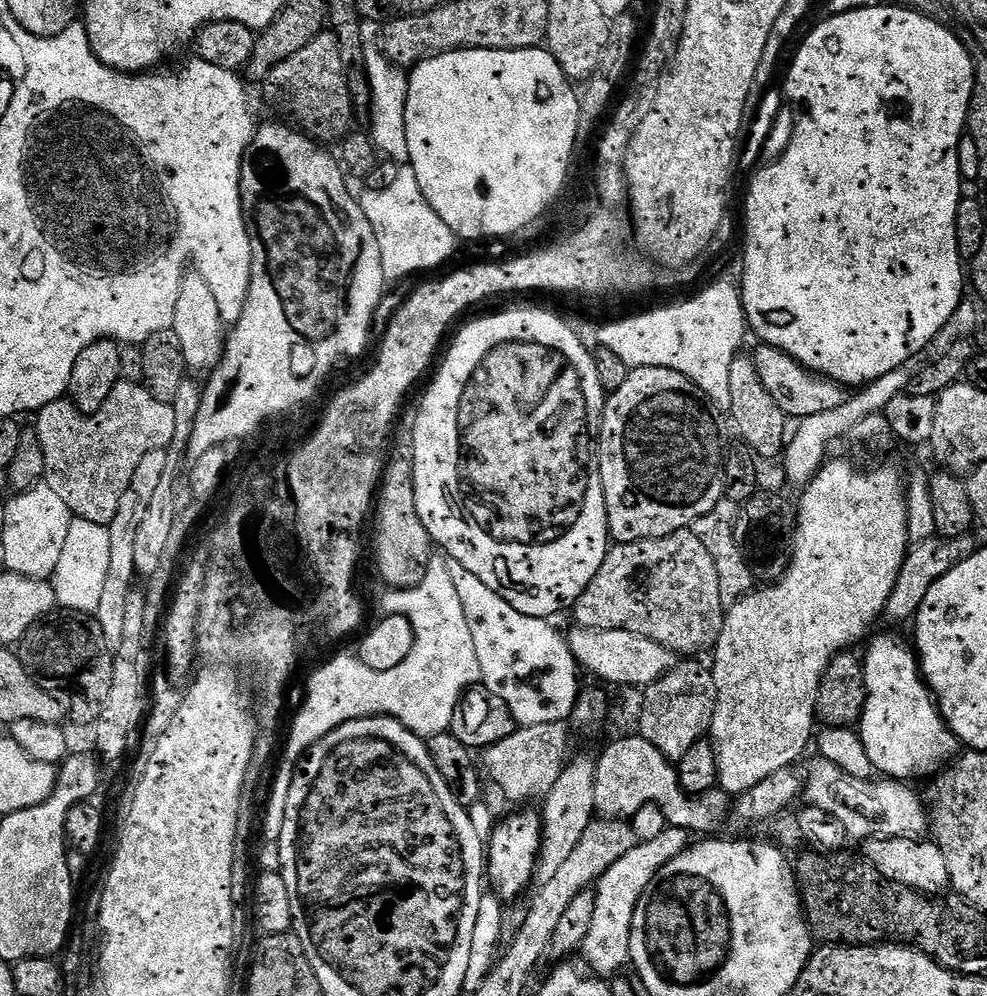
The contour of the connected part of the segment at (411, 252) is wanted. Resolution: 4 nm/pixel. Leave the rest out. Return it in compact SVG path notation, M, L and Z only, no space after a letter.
M401 165L397 181L389 189L365 189L362 194L358 203L375 232L387 281L394 282L414 272L434 268L453 254L458 238L426 200L412 165Z

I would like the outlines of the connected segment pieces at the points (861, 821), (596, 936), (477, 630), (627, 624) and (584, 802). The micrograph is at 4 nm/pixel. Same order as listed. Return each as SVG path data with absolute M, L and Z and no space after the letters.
M816 758L808 768L808 776L806 772L802 796L811 807L826 810L826 814L834 814L834 818L838 818L838 822L846 826L849 837L856 839L857 836L857 841L886 836L923 837L930 828L930 812L925 801L923 804L919 794L907 783L887 778L876 781L877 784L874 784L871 779L851 777L834 762Z
M669 826L662 834L658 834L658 838L638 842L630 854L622 854L622 858L618 858L618 862L614 862L614 866L600 876L594 886L594 918L590 921L590 932L586 934L582 945L583 963L597 977L615 977L621 971L619 968L629 963L630 930L634 922L634 910L642 894L646 894L646 890L656 881L656 875L674 858L687 852L689 847L689 833L683 828Z
M449 559L446 567L450 578L454 578L454 590L458 590L458 598L462 598L462 610L470 626L470 638L474 638L474 654L478 654L483 687L500 700L501 705L508 709L509 717L519 727L565 723L573 715L576 701L582 694L580 680L576 677L578 665L565 633L560 633L552 625L555 623L545 618L534 618L514 610L514 606L510 606L506 598L494 594L494 590L490 590L490 586L486 586L482 578L474 578L474 574L470 574L470 570L466 570L466 566L456 560Z
M692 530L675 532L666 538L639 540L609 547L598 574L576 599L575 623L581 628L626 630L650 638L681 657L695 657L695 652L711 653L722 634L726 609L719 594L718 571L714 560Z
M575 755L564 772L555 782L554 788L545 796L544 812L541 811L541 843L537 856L533 883L544 887L558 874L559 867L570 858L574 847L578 846L586 827L596 816L594 802L594 782L596 781L596 760L593 757Z

